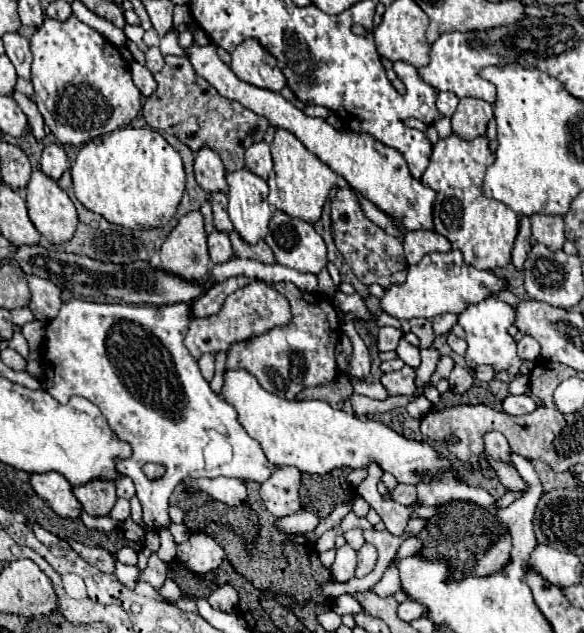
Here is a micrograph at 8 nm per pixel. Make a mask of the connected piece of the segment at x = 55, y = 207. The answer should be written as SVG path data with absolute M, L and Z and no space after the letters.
M34 170L30 174L26 204L32 224L42 236L46 236L48 242L62 244L74 236L78 224L76 208L58 182L46 176L42 170Z

